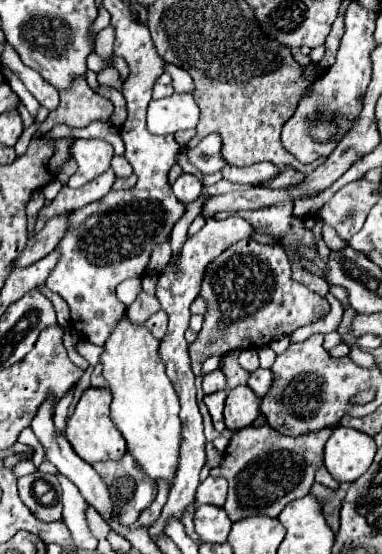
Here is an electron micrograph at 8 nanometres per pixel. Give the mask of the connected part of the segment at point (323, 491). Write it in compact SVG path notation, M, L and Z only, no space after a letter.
M315 483L311 487L311 495L315 495L321 501L323 513L325 513L325 519L327 519L327 525L337 533L339 531L339 511L341 511L341 503L343 503L345 491L343 489L331 491L329 487L325 487L321 483Z

